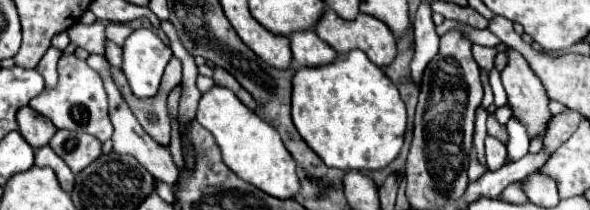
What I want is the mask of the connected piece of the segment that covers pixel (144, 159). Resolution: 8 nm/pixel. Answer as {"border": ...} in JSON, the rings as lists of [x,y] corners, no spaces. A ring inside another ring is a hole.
{"border":[[[90,55],[86,59],[86,63],[98,71],[98,75],[102,77],[104,81],[104,89],[108,93],[108,103],[110,103],[110,119],[112,119],[112,125],[114,125],[114,135],[112,135],[112,143],[114,143],[114,151],[120,153],[120,155],[130,155],[134,159],[138,159],[138,163],[142,167],[146,167],[146,171],[150,175],[154,175],[156,179],[172,185],[176,179],[178,179],[178,169],[172,161],[172,155],[170,155],[170,147],[168,145],[158,145],[154,139],[150,139],[150,135],[146,135],[146,131],[140,127],[138,119],[134,117],[134,113],[130,111],[130,107],[126,105],[126,101],[122,99],[120,91],[114,87],[112,79],[110,79],[110,73],[108,73],[108,67],[106,67],[106,59],[102,55]]]}

